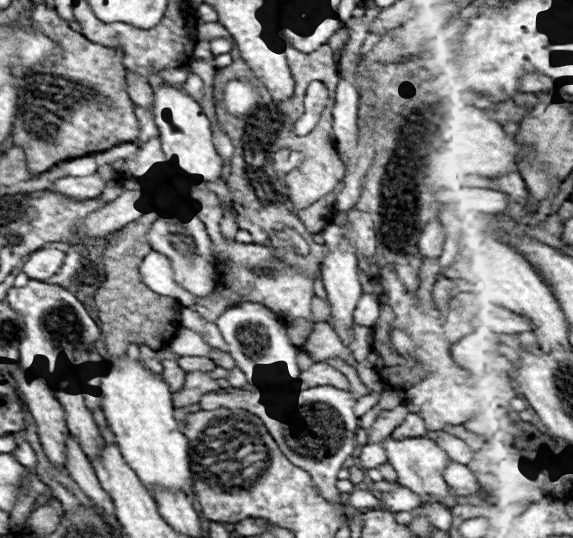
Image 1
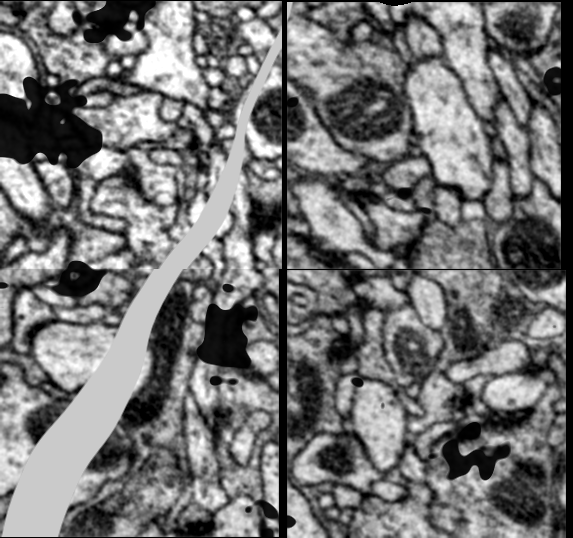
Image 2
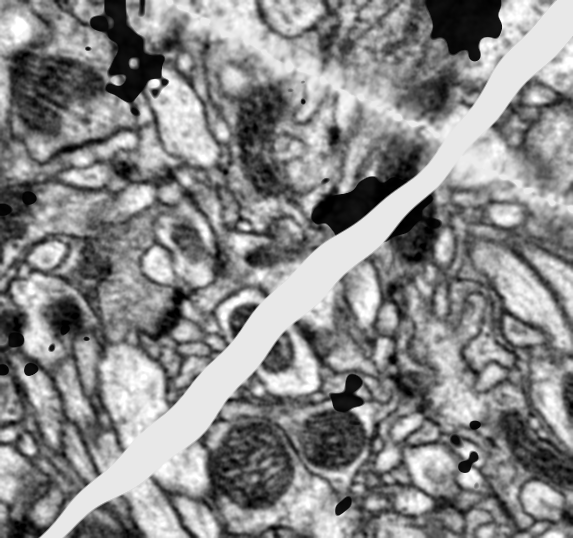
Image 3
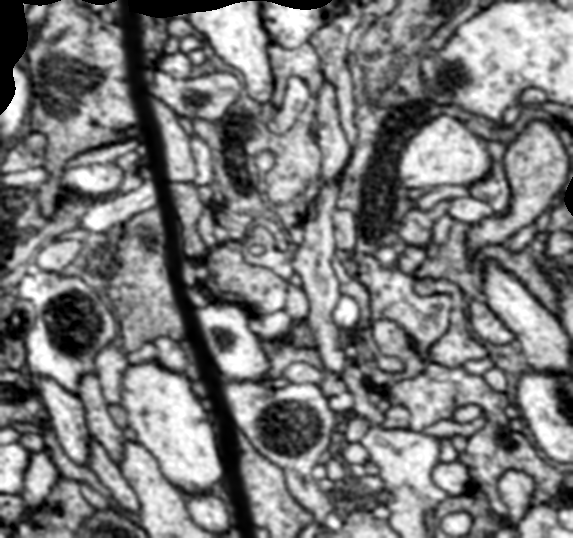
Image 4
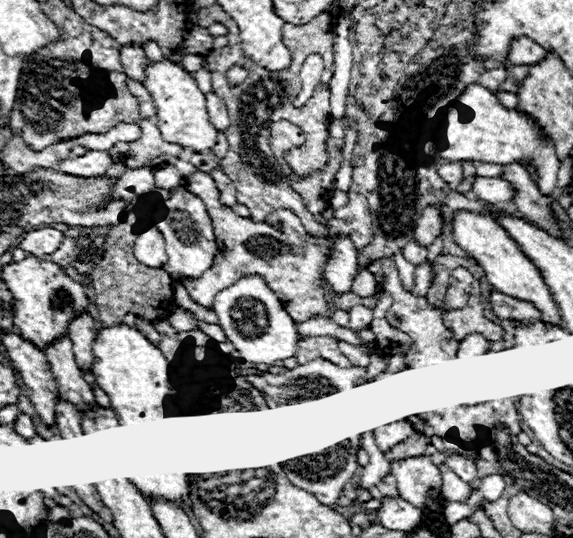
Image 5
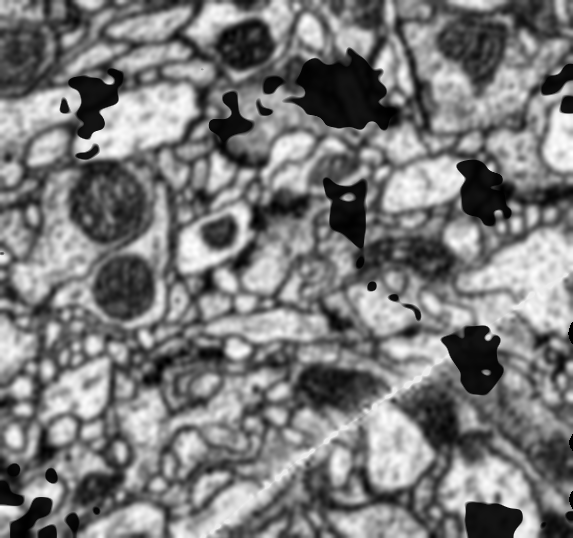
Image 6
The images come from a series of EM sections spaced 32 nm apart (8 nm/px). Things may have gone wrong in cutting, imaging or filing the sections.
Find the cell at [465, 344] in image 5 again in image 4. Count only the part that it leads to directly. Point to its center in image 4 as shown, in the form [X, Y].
[476, 368]

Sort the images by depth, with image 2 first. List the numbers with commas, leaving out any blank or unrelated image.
2, 4, 6, 1, 3, 5

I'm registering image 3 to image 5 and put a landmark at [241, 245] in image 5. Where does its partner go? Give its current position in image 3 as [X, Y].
[243, 258]

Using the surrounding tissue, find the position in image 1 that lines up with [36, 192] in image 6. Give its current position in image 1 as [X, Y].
[225, 526]

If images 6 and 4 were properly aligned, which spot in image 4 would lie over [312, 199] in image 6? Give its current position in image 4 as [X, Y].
[188, 247]

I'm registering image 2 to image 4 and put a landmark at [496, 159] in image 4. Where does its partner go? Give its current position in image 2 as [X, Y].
[19, 339]

